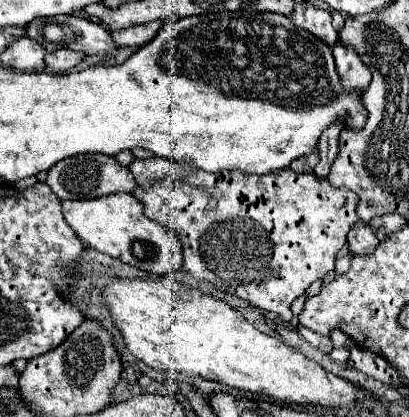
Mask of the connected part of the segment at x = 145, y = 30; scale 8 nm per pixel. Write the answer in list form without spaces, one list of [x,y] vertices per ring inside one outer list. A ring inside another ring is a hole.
[[[153,20],[149,24],[123,28],[123,30],[113,32],[113,38],[119,46],[145,46],[149,40],[155,38],[155,34],[161,30],[163,24],[167,24],[167,22],[165,20]]]

